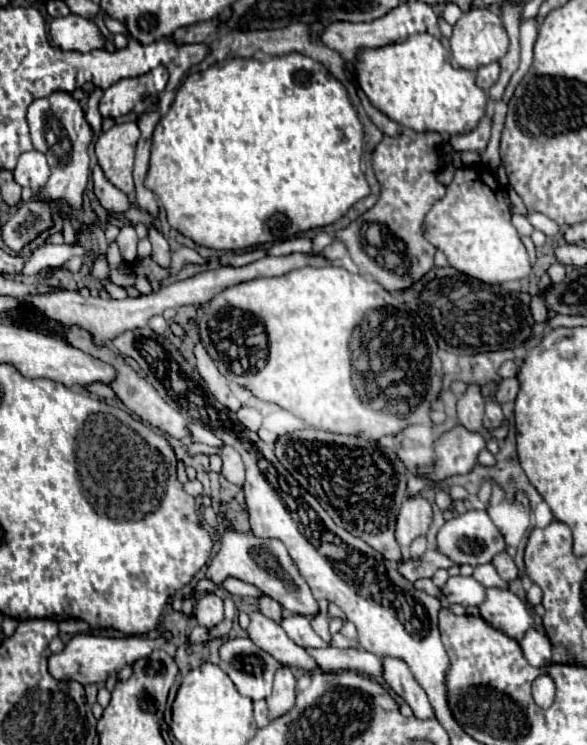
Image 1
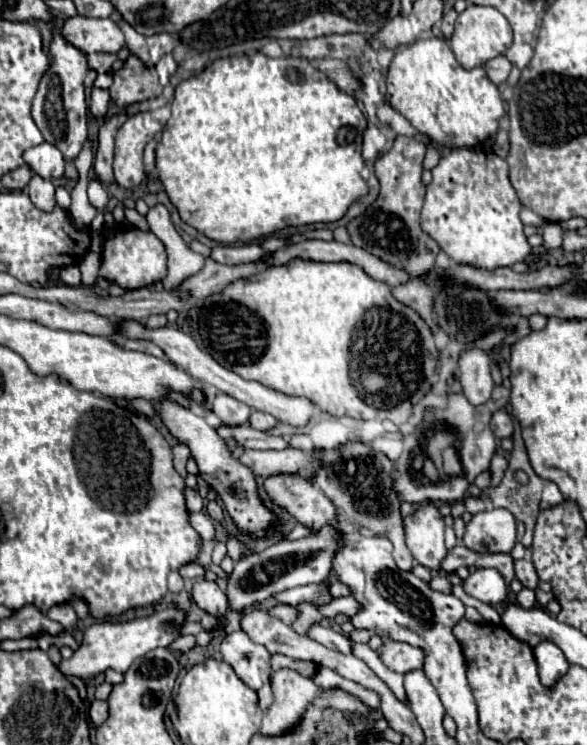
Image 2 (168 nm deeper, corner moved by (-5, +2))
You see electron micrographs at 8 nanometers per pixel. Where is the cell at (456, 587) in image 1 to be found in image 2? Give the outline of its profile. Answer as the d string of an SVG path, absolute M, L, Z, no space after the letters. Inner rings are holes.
M477 569L465 579L465 591L489 605L505 603L509 597L509 585L497 569Z

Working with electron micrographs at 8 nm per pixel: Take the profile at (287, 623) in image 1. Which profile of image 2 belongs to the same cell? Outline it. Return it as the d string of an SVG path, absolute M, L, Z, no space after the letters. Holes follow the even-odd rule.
M313 625L309 629L309 637L315 639L317 643L323 643L327 649L341 651L341 653L351 653L351 639L349 639L349 635L345 635L341 631L335 631L331 627Z

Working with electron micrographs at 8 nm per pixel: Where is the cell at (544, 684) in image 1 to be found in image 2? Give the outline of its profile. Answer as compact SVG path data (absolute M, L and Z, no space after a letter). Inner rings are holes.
M541 641L533 651L539 665L539 675L545 685L553 685L555 679L559 679L559 675L567 673L569 661L565 659L563 651L555 643Z

